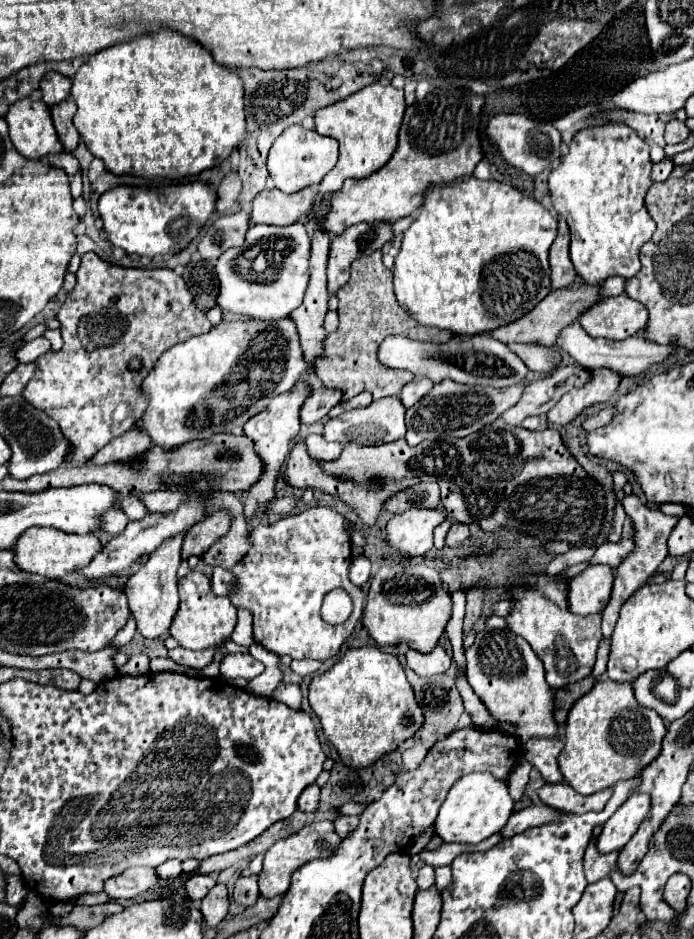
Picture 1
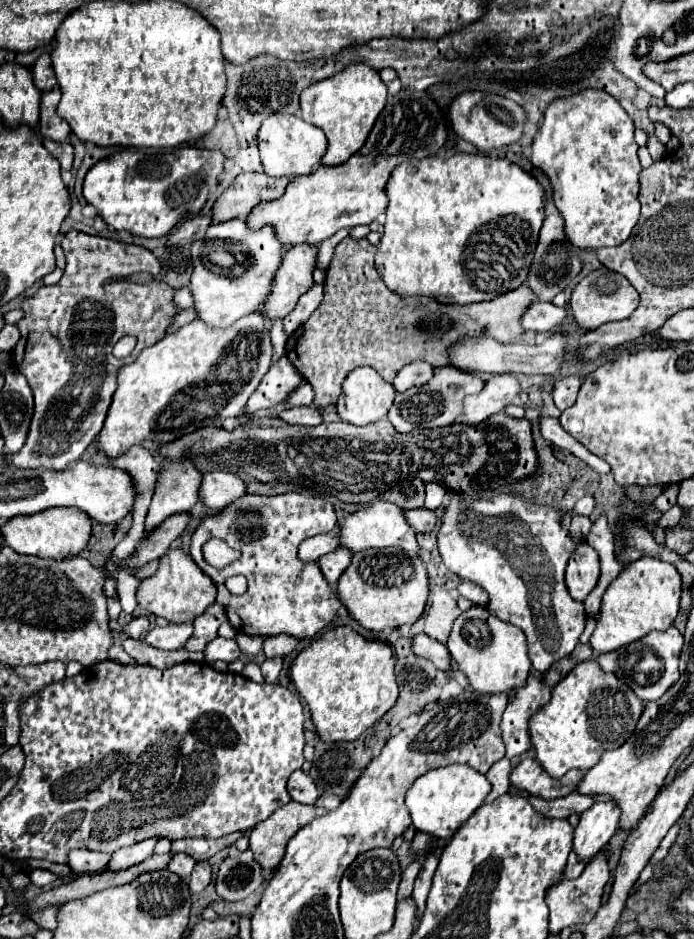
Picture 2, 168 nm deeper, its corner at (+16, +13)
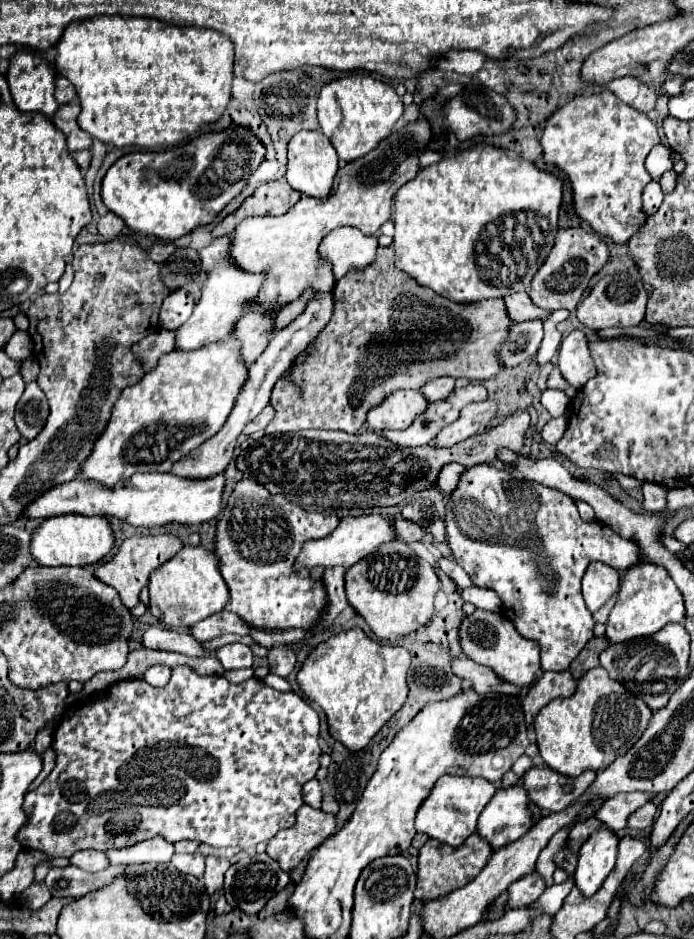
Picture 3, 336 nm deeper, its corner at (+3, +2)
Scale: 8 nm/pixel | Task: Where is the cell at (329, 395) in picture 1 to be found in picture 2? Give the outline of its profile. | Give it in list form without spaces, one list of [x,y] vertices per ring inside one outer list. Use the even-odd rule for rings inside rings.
[[[286,355],[274,365],[270,367],[270,371],[262,377],[258,389],[250,395],[244,411],[248,415],[254,415],[262,409],[272,409],[276,407],[280,401],[284,401],[288,397],[290,391],[294,391],[300,383],[304,383],[304,379],[298,375],[298,371],[292,367],[292,363],[288,363]]]

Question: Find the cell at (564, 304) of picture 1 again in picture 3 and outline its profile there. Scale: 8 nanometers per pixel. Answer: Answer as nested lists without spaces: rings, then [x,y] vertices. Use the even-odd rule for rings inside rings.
[[[379,248],[377,258],[369,266],[361,270],[349,270],[349,274],[337,280],[333,288],[335,306],[329,324],[307,346],[305,354],[301,354],[291,366],[291,382],[279,380],[273,388],[271,404],[275,408],[275,418],[265,428],[267,434],[285,434],[305,428],[343,430],[357,434],[357,430],[365,424],[367,410],[393,390],[419,390],[419,386],[423,386],[429,378],[437,376],[463,376],[471,382],[489,380],[505,368],[503,360],[499,358],[499,348],[509,338],[513,322],[507,314],[503,298],[489,298],[485,302],[465,306],[459,302],[449,302],[441,296],[431,296],[429,288],[417,286],[413,278],[401,274],[393,266],[393,258],[393,248]]]

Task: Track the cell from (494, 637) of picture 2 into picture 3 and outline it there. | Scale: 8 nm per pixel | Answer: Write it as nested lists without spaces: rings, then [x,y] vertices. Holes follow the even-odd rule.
[[[475,610],[471,616],[467,616],[459,630],[461,636],[461,648],[463,652],[477,664],[489,666],[497,678],[501,678],[507,684],[513,684],[517,688],[527,688],[535,682],[537,674],[541,672],[539,666],[539,646],[535,640],[529,640],[521,636],[515,626],[503,618],[499,612],[485,612]]]

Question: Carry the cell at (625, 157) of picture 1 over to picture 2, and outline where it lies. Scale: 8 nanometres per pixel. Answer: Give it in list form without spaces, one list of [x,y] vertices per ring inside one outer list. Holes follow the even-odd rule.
[[[588,89],[570,97],[558,97],[544,111],[544,121],[532,141],[530,161],[552,181],[554,203],[566,221],[566,235],[574,247],[616,247],[628,239],[640,217],[638,173],[642,167],[636,151],[638,145],[634,141],[634,123],[620,103],[606,91]]]

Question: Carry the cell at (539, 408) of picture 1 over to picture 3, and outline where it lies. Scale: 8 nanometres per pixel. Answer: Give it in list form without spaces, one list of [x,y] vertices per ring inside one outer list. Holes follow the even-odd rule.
[[[485,400],[485,402],[473,402],[467,404],[461,410],[461,416],[447,428],[441,430],[441,434],[433,440],[435,446],[453,446],[457,442],[467,440],[469,436],[481,434],[483,430],[487,430],[491,426],[491,422],[495,420],[499,410],[499,402],[497,400]]]

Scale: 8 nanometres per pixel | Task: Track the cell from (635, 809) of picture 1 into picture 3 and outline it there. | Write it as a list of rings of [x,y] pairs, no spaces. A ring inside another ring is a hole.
[[[597,830],[579,850],[579,864],[575,870],[575,884],[583,896],[599,890],[617,860],[621,836],[613,830]]]

